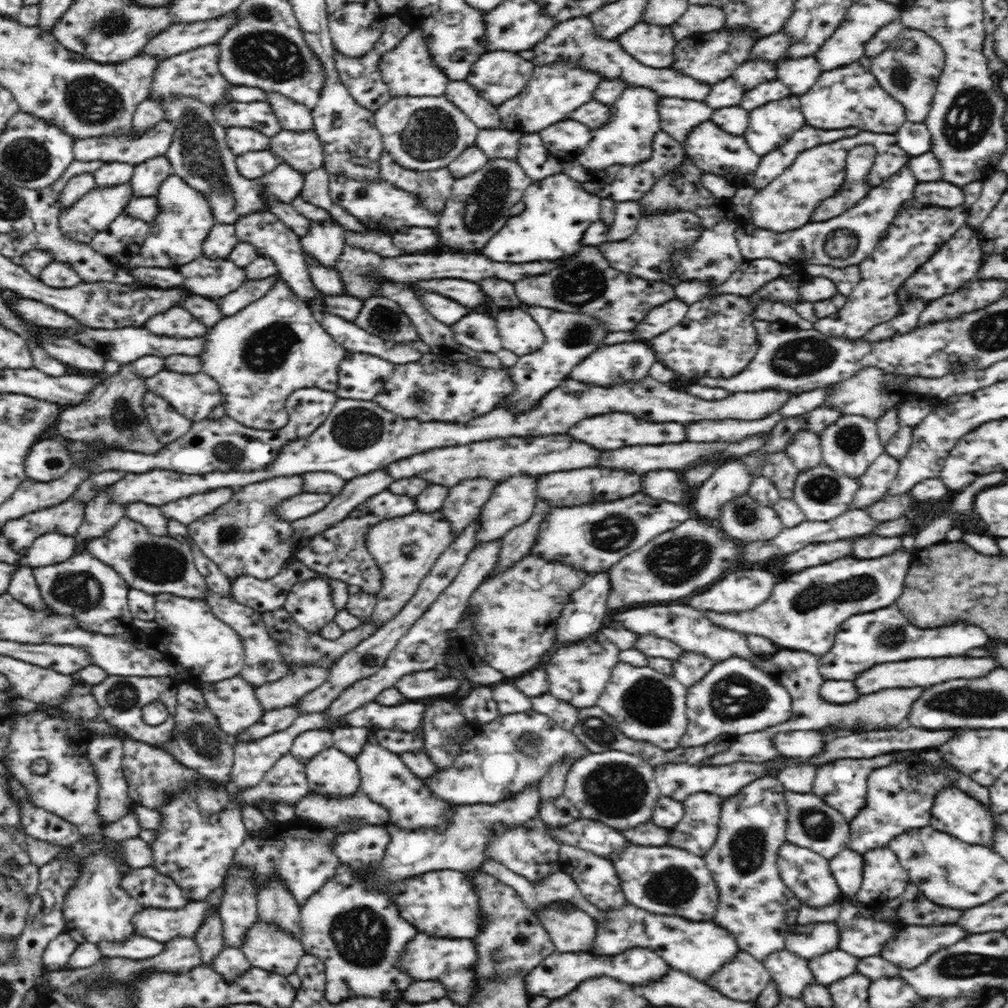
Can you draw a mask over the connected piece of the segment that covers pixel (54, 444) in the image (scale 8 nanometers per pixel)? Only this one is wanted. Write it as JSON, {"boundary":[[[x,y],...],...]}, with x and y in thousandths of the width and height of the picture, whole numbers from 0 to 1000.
{"boundary":[[[41,434],[24,455],[25,474],[50,478],[62,474],[71,464],[72,454],[61,436]]]}

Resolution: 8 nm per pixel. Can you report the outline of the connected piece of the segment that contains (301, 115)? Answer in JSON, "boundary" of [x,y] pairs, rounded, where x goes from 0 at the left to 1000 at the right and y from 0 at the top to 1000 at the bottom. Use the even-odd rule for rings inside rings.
{"boundary":[[[262,91],[262,93],[276,117],[279,128],[296,132],[313,128],[310,111],[300,103],[287,99],[275,91]]]}

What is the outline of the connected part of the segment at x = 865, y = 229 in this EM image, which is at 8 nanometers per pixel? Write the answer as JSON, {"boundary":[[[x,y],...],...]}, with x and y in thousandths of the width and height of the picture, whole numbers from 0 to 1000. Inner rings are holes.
{"boundary":[[[899,163],[883,178],[870,186],[865,186],[861,192],[854,196],[837,212],[823,216],[819,220],[804,220],[792,228],[770,232],[758,228],[744,219],[729,219],[729,234],[736,254],[742,258],[766,256],[776,262],[819,262],[827,266],[837,266],[853,262],[870,246],[871,240],[878,234],[880,226],[893,207],[893,202],[904,198],[911,181],[907,172]]]}

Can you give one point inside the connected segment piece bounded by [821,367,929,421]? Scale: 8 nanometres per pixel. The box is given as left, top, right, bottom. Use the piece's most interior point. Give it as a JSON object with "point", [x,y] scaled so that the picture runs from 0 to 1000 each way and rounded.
{"point":[863,390]}

